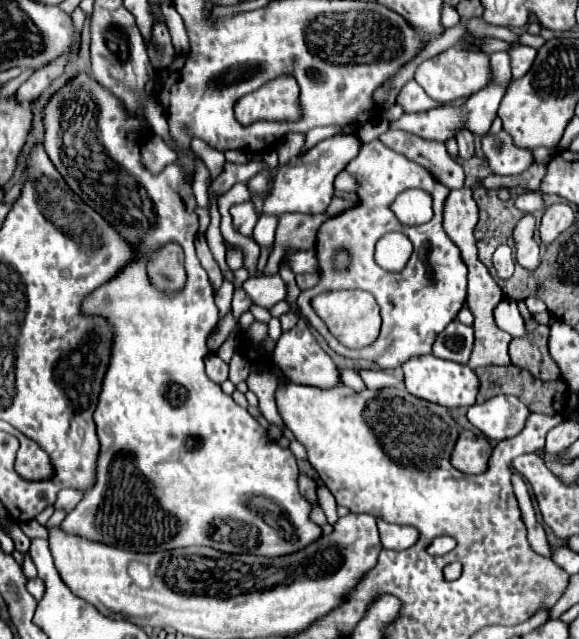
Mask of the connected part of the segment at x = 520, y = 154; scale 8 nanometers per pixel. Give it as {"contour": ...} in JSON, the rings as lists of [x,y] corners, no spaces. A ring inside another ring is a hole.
{"contour":[[[506,131],[496,135],[482,135],[482,151],[496,175],[520,175],[534,161],[532,153],[516,147]]]}

